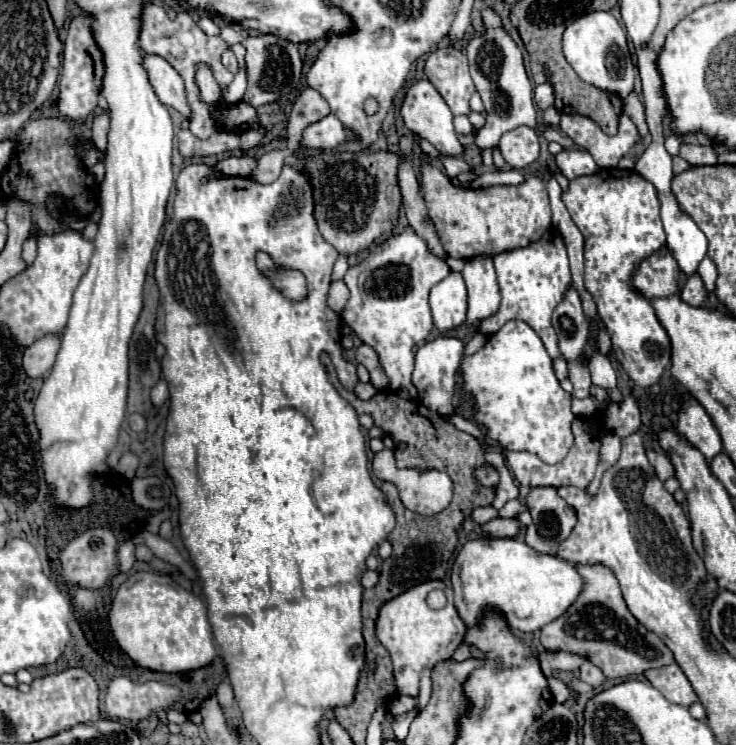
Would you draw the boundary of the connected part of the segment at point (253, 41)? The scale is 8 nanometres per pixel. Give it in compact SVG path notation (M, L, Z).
M258 35L258 37L246 37L242 45L246 47L246 75L248 75L248 89L244 101L250 101L254 107L274 103L280 97L288 95L298 85L302 75L300 73L302 57L294 43L280 39L276 35Z

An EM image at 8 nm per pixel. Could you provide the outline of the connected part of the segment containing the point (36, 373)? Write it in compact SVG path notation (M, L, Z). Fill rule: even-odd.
M48 333L42 339L38 339L36 343L32 343L30 347L26 347L24 351L24 365L26 365L26 373L30 373L30 377L44 377L50 373L56 355L60 349L60 335L56 333Z

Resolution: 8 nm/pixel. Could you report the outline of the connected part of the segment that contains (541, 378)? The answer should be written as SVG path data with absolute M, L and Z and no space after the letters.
M508 321L500 331L486 337L486 343L474 355L464 355L460 363L460 389L468 399L474 401L474 419L486 429L486 433L500 445L512 451L528 451L538 455L544 463L562 461L574 445L572 421L572 395L560 387L554 375L552 359L538 333L524 321Z

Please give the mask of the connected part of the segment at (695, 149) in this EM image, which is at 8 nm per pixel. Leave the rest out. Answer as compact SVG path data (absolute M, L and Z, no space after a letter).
M682 145L680 157L690 161L690 165L716 165L714 149L704 145Z

